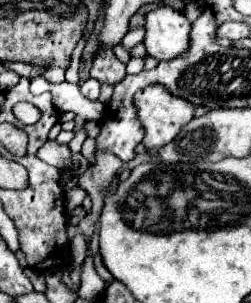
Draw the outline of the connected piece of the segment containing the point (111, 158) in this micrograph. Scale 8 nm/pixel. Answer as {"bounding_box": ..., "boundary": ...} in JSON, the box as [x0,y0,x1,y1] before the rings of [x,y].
{"bounding_box":[68,150,124,240],"boundary":[[[96,150],[96,164],[90,166],[84,174],[78,176],[78,184],[88,192],[88,196],[92,198],[92,212],[78,224],[78,226],[68,226],[68,236],[72,238],[74,234],[78,234],[82,230],[82,234],[86,234],[86,238],[90,240],[94,234],[94,222],[100,216],[102,210],[102,202],[104,202],[104,194],[102,190],[108,186],[108,182],[114,178],[114,174],[118,174],[118,170],[124,166],[124,162],[114,156],[112,152],[106,150]]]}

